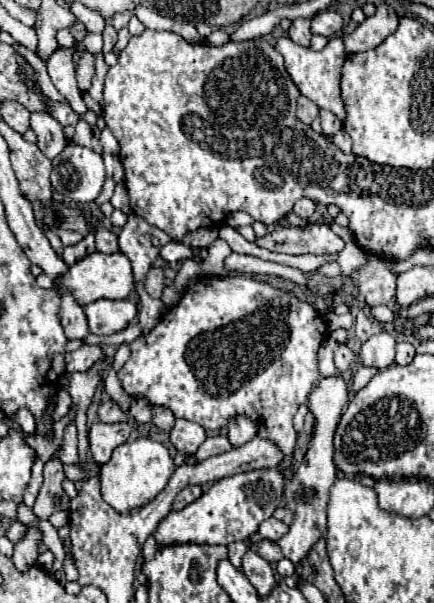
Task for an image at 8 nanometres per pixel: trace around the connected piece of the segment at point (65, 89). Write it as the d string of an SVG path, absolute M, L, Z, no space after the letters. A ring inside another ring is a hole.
M56 50L52 54L52 58L46 62L48 66L48 74L54 82L54 86L58 88L60 94L64 94L64 98L68 100L70 108L78 114L84 116L88 112L88 106L84 104L80 90L76 86L76 74L74 74L74 64L72 64L72 52L70 50Z

